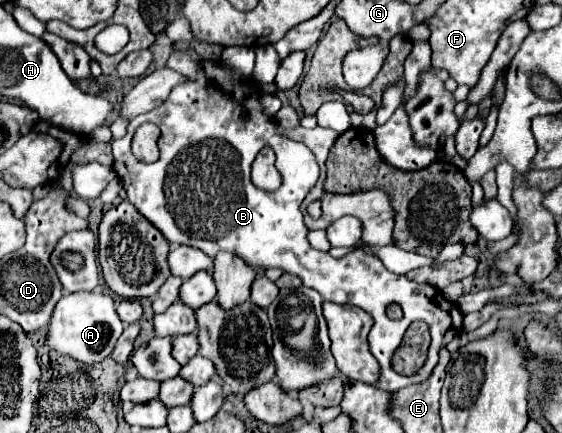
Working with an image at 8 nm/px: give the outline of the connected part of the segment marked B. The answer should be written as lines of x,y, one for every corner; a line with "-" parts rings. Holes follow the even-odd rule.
173,54
167,60
167,66
181,72
183,76
187,76
189,82
175,86
171,96
159,108
155,108
147,114
135,116
129,122
127,134
123,138
111,142
113,144
113,158
115,158
113,170
117,172
119,180
123,182
123,188
127,190
129,202
173,246
181,246
181,244
193,246
193,248
203,250
211,258
215,258
217,252
231,252
235,256
243,258
243,262
255,270
281,268
289,274
299,276
305,286
315,288
323,296
323,300
339,302
339,304
355,304
357,308
365,310
373,318
373,328
369,332
369,350
381,366
379,380
375,384
379,390
393,392
393,390
399,390
403,386
423,382
427,376
431,376
431,370
437,364
439,348
443,348
447,344
447,332
453,328
455,316
457,316
457,332
463,328
465,314
461,312
461,308
457,308
457,304
447,302
445,296
439,292
439,288
429,286
429,284
417,284
417,282
409,280
407,276
399,276
399,274
389,272
377,256
363,252
359,246
355,246
349,254
345,254
341,258
333,258
327,252
315,250
305,238
309,230
303,222
303,212
301,212
301,204
303,204
305,196
311,192
311,188
319,180
319,164
315,160
315,154
305,144
299,144
299,142
289,140
285,136
279,136
275,132
275,120
261,114
259,90
257,90
255,82
241,82
221,62
193,62
189,56
183,56
183,54
-
143,122
153,122
161,128
161,138
159,138
161,156
153,164
137,164
137,158
133,158
133,152
131,152
133,130
-
263,146
275,148
277,170
283,176
281,186
273,192
265,192
265,190
255,188
251,184
251,176
249,176
257,148
263,148
-
391,302
397,302
403,308
403,318
397,322
389,320
385,314
385,308
-
415,320
425,320
429,324
431,346
429,346
427,360
419,368
419,372
415,372
411,376
403,376
403,374
397,374
393,370
391,358
393,358
395,350
399,348
405,330

